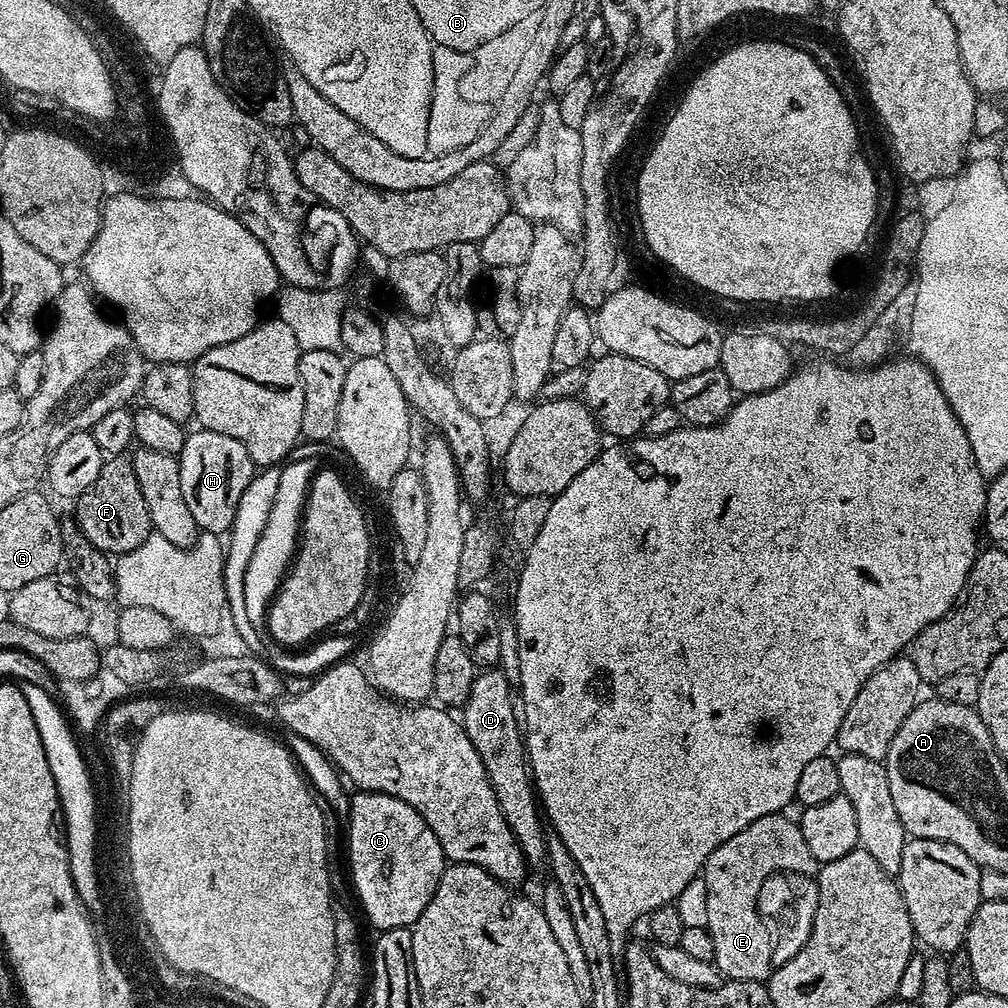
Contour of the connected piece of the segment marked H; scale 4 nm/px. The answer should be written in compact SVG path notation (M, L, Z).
M207 430L189 431L184 438L184 445L179 454L180 473L182 474L182 494L186 497L186 506L190 506L190 514L194 514L194 522L200 532L224 534L231 529L234 514L238 514L238 502L246 486L250 486L254 475L254 465L250 454L246 454L246 446L226 434Z

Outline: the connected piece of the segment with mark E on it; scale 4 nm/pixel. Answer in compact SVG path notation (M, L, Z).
M763 816L746 830L734 834L734 838L726 838L710 858L706 858L702 869L704 880L704 916L710 938L714 942L714 963L721 977L728 980L758 980L767 981L774 967L772 963L772 934L767 924L760 919L758 910L758 894L766 882L776 872L802 872L812 874L818 865L814 854L806 847L806 838L802 838L800 825L775 816Z

